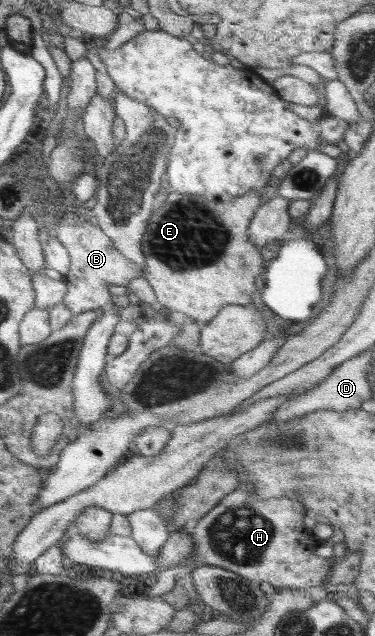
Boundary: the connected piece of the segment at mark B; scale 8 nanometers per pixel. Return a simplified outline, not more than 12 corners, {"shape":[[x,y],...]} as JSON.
{"shape":[[67,210],[54,238],[70,269],[62,302],[74,315],[108,307],[108,285],[141,272],[108,235]]}

